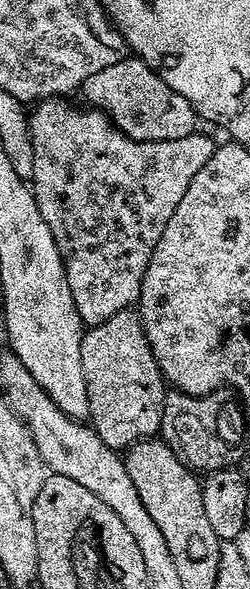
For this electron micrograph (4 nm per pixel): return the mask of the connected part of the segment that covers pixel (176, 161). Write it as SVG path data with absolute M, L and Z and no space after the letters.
M45 98L37 101L29 109L30 137L34 155L32 191L36 206L40 210L40 218L44 218L44 222L48 222L48 230L52 230L52 238L60 250L68 286L72 290L72 302L76 302L76 310L80 314L83 325L93 326L100 322L108 322L108 318L112 318L112 314L125 312L131 306L137 305L144 270L148 270L152 250L156 250L156 242L160 242L160 234L164 234L164 226L168 222L168 218L172 218L172 210L176 210L176 206L180 206L180 198L184 198L184 190L188 190L192 178L196 174L200 174L204 162L208 162L208 158L212 158L216 144L215 141L210 141L202 130L195 130L192 134L179 140L133 140L121 132L105 112L99 112L93 106L69 108L65 102L66 100L62 98Z

